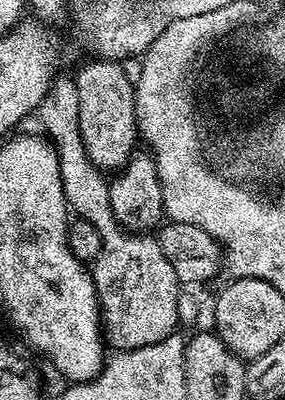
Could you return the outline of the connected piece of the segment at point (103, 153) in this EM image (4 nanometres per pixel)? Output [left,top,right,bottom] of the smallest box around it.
[73,57,140,173]

